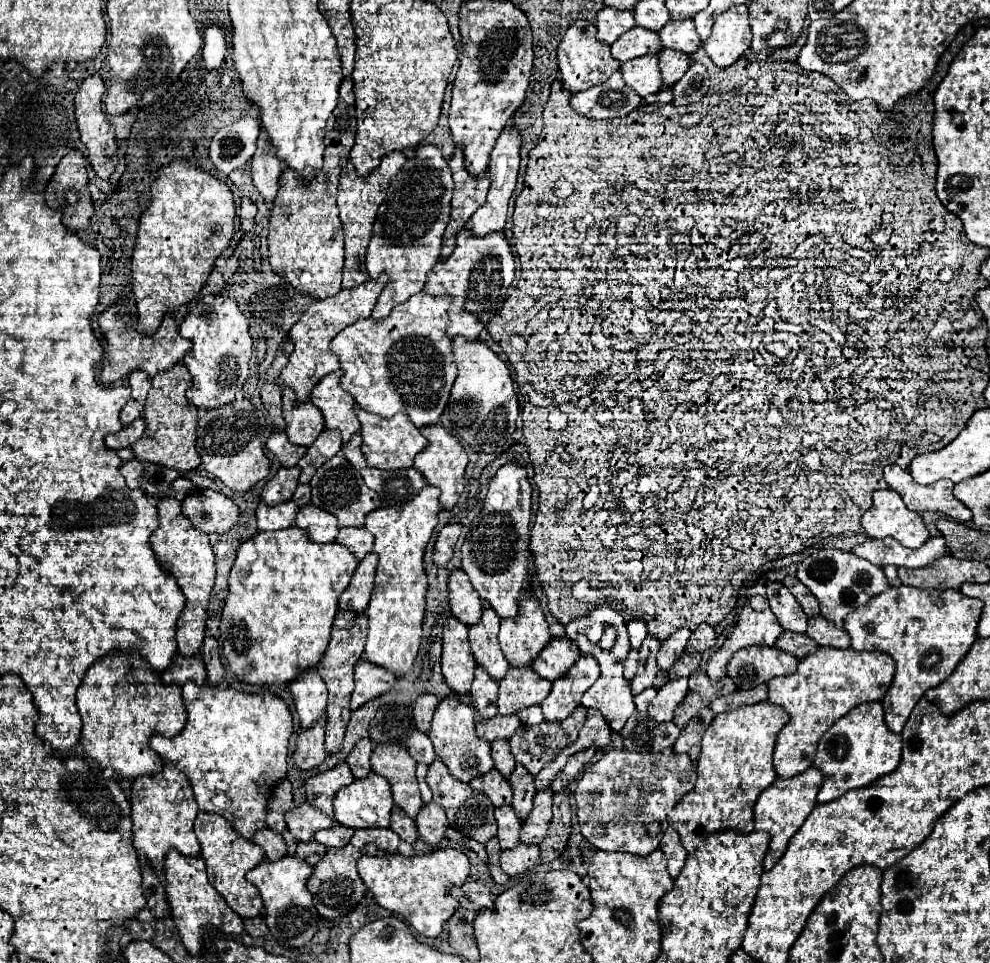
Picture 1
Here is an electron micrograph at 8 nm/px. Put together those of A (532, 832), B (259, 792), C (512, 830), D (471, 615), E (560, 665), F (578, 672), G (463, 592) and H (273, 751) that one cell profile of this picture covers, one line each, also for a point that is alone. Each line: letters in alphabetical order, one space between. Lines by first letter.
A
B H
C
D G
E
F

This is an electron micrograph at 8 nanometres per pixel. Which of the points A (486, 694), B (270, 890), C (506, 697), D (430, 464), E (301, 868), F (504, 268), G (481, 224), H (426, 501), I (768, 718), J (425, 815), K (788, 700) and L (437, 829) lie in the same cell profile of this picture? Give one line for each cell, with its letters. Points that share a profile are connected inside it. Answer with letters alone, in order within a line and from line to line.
A
B E
C
D
F
G
H
I
J L
K

